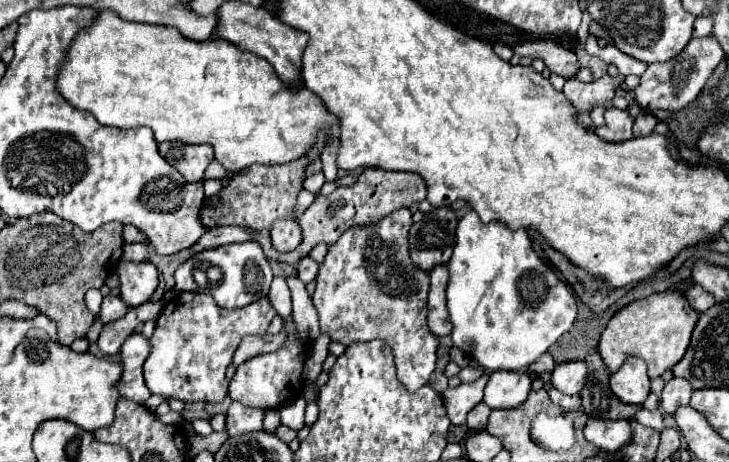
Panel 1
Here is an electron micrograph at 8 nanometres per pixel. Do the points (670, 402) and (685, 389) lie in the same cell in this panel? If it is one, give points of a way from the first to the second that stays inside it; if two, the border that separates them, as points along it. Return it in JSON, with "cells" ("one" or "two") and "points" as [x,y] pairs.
{"cells":"one","points":[[670,399]]}

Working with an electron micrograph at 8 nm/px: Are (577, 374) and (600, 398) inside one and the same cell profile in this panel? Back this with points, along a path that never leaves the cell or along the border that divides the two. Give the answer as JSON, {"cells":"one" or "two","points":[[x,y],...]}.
{"cells":"two","points":[[579,395],[581,393],[581,390],[583,389],[583,386],[586,384],[588,375],[590,374],[589,369],[587,368],[587,363],[585,361]]}

